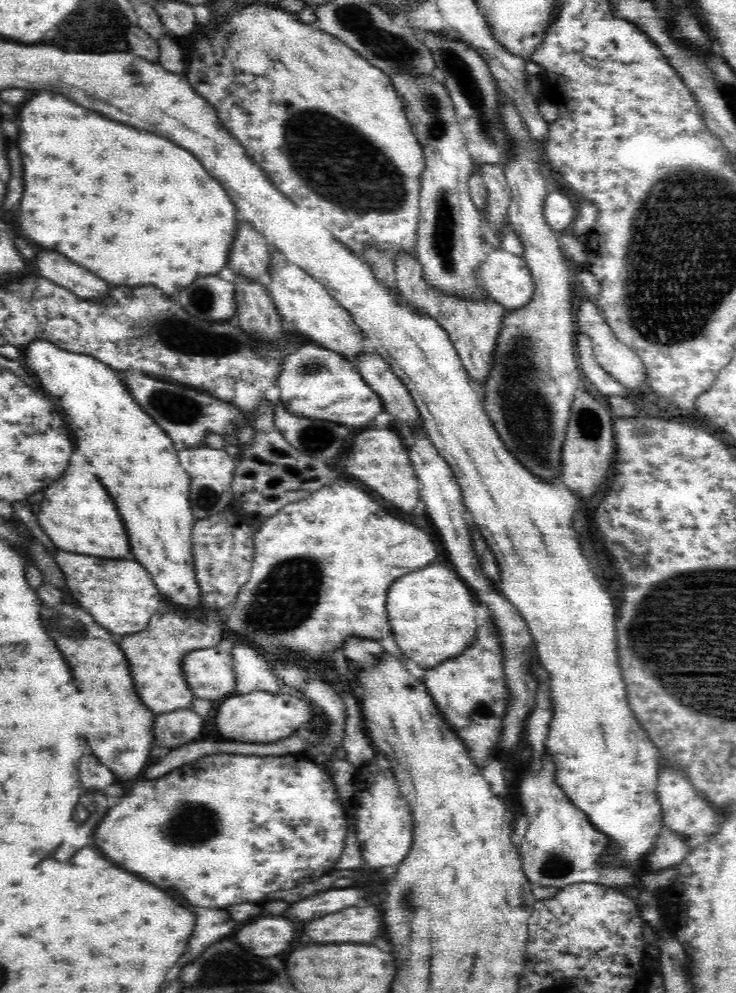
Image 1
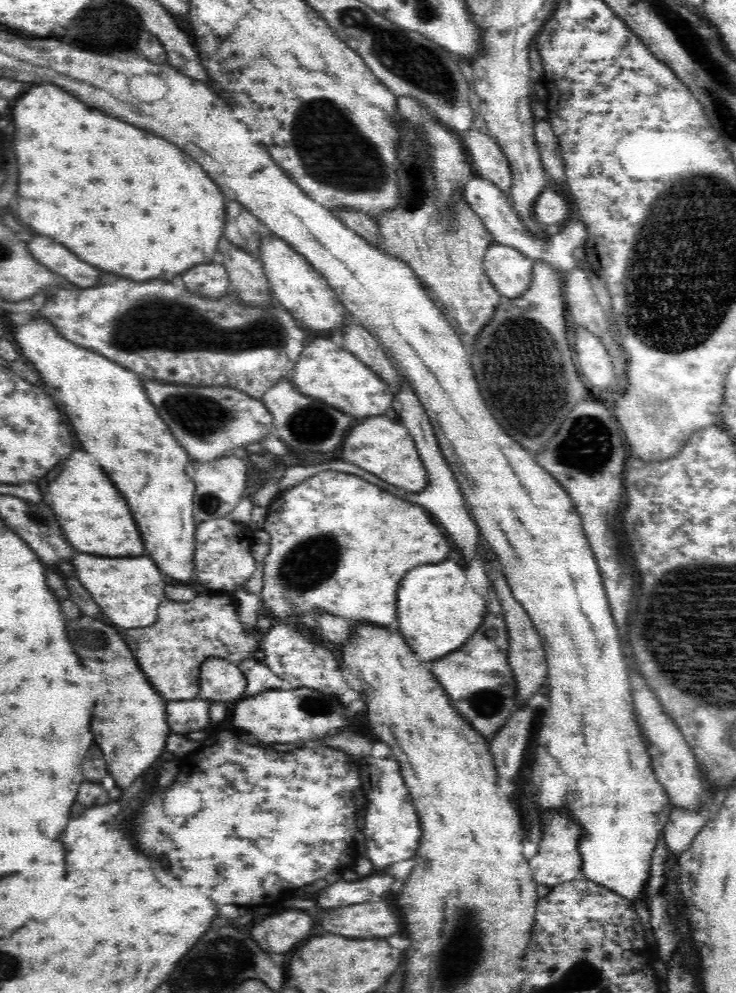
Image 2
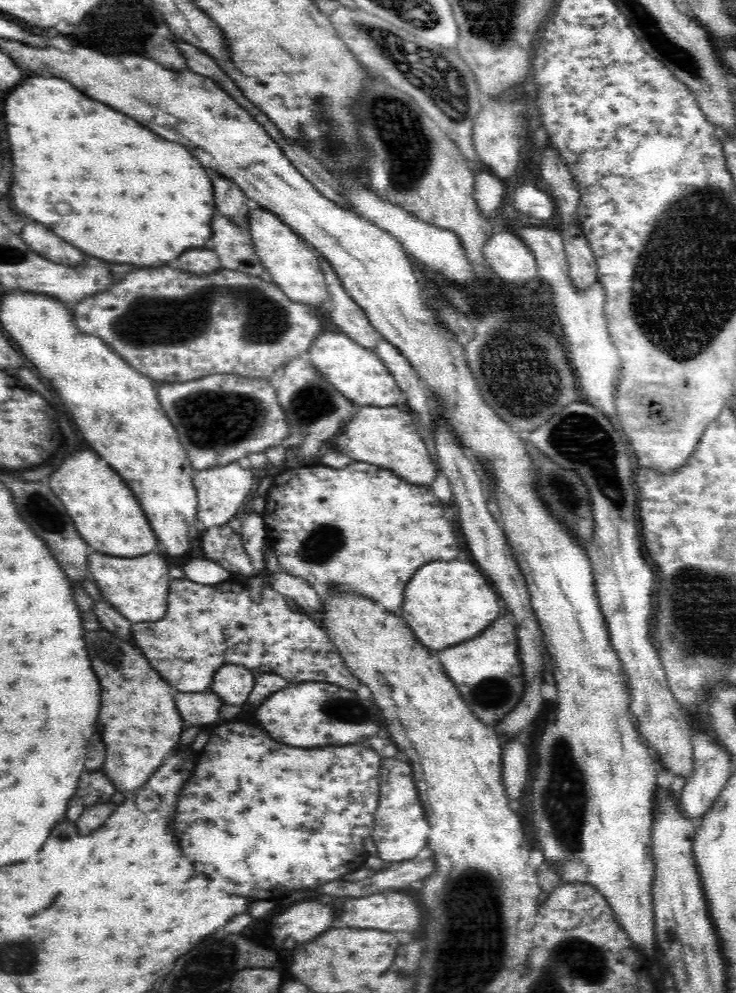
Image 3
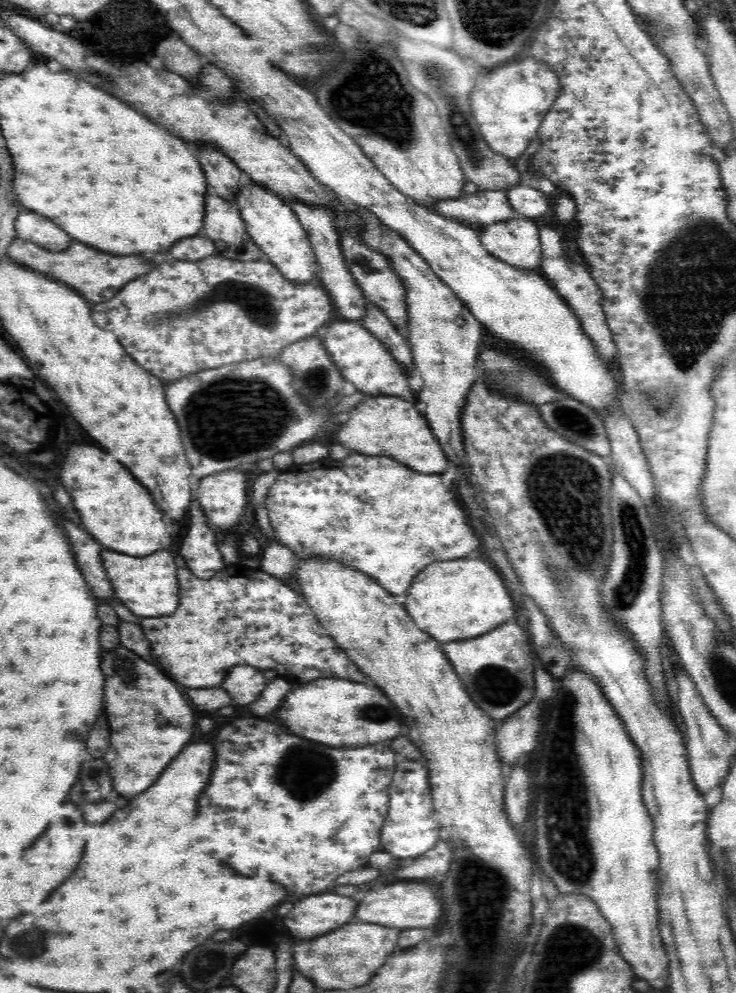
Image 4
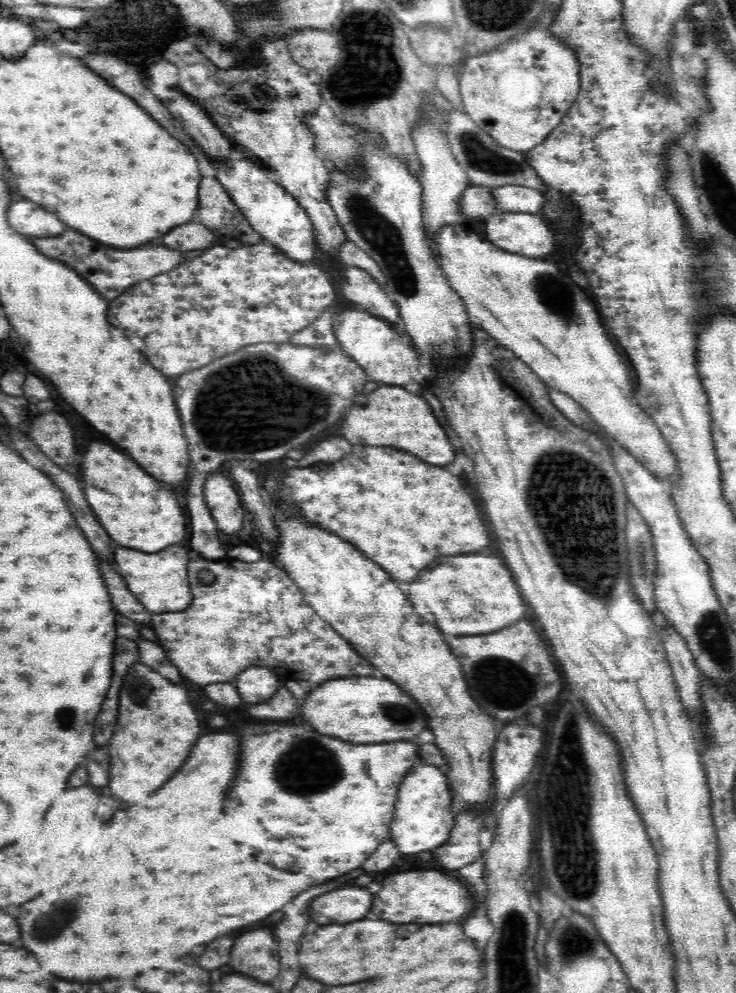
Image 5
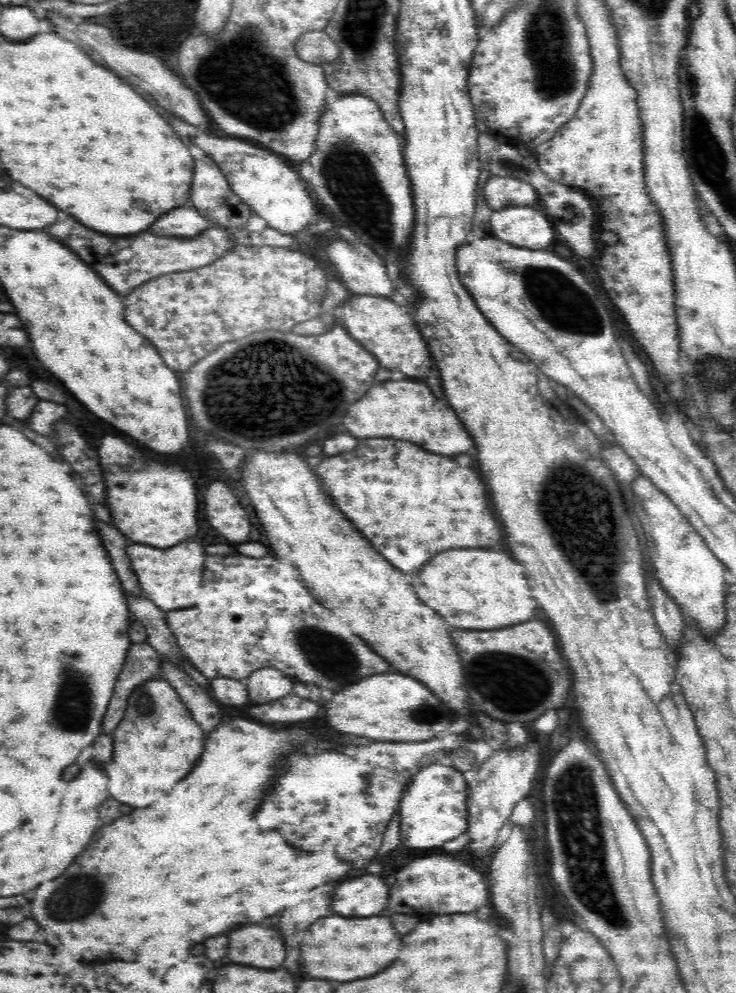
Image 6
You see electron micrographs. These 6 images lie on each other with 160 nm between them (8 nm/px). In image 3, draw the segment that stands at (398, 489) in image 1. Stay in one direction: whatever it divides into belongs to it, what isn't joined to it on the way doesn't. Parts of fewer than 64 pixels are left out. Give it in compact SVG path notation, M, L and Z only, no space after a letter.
M402 403L389 407L360 406L356 416L337 435L338 452L350 456L354 461L390 469L412 484L432 484L438 476L440 468L432 462L430 452L416 426L416 420Z

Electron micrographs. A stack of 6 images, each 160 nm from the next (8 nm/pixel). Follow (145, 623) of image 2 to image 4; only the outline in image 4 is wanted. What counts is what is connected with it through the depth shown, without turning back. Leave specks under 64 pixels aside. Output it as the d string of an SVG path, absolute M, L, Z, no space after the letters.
M106 550L102 558L108 579L114 586L114 595L136 617L152 618L169 615L178 608L180 596L178 596L178 578L176 578L176 564L172 552L162 550L144 558L136 558L136 556L126 556L122 552Z

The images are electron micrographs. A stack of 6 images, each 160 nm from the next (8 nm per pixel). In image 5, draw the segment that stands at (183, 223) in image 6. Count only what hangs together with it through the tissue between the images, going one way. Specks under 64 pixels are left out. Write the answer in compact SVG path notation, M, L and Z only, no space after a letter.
M192 220L166 232L162 235L162 242L170 249L186 252L204 249L214 244L215 236L212 230Z

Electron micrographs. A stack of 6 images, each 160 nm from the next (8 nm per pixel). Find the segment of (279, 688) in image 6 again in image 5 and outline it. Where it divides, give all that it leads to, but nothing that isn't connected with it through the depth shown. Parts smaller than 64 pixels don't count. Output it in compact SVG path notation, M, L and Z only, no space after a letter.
M248 667L244 674L236 678L236 688L240 692L243 706L258 704L274 696L278 690L279 676L266 667Z

